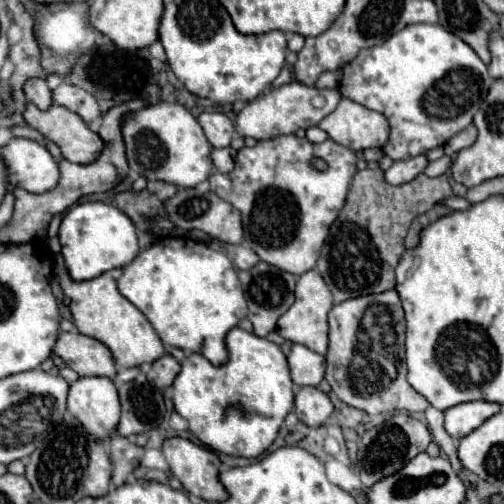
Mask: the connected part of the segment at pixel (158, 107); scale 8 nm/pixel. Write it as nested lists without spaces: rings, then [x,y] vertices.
[[[156,102],[130,114],[122,126],[128,164],[146,180],[162,180],[180,188],[194,188],[212,172],[212,158],[198,120],[178,102]]]

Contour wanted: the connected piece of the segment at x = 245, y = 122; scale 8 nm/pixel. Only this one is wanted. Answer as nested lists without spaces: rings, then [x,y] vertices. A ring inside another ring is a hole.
[[[290,82],[284,84],[276,90],[272,90],[266,96],[260,96],[256,100],[252,100],[250,104],[244,106],[244,110],[238,114],[236,118],[236,130],[238,134],[244,136],[252,136],[256,140],[270,140],[276,136],[286,136],[286,134],[294,134],[298,128],[310,128],[316,126],[324,116],[328,116],[340,102],[340,92],[338,90],[318,90],[318,88],[308,88],[300,82]],[[322,94],[324,96],[324,108],[314,108],[312,106],[312,98]]]

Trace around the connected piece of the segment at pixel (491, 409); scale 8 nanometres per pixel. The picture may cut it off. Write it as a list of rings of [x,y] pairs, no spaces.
[[[464,402],[444,412],[444,428],[452,438],[460,440],[498,412],[500,406],[494,402]]]

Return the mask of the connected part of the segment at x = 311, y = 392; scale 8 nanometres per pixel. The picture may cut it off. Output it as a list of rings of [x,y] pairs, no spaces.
[[[304,386],[296,394],[294,412],[306,426],[316,428],[316,426],[326,424],[326,420],[332,416],[334,404],[330,402],[330,398],[322,390]]]

